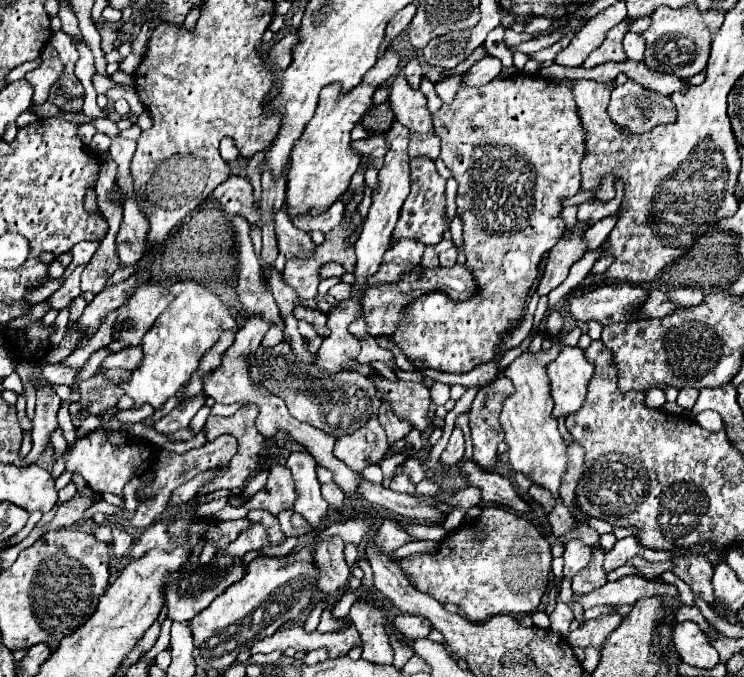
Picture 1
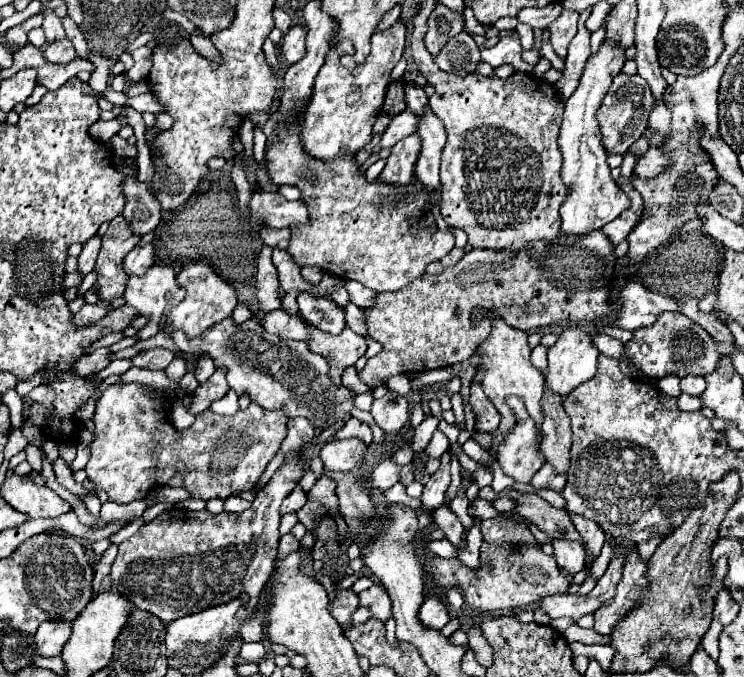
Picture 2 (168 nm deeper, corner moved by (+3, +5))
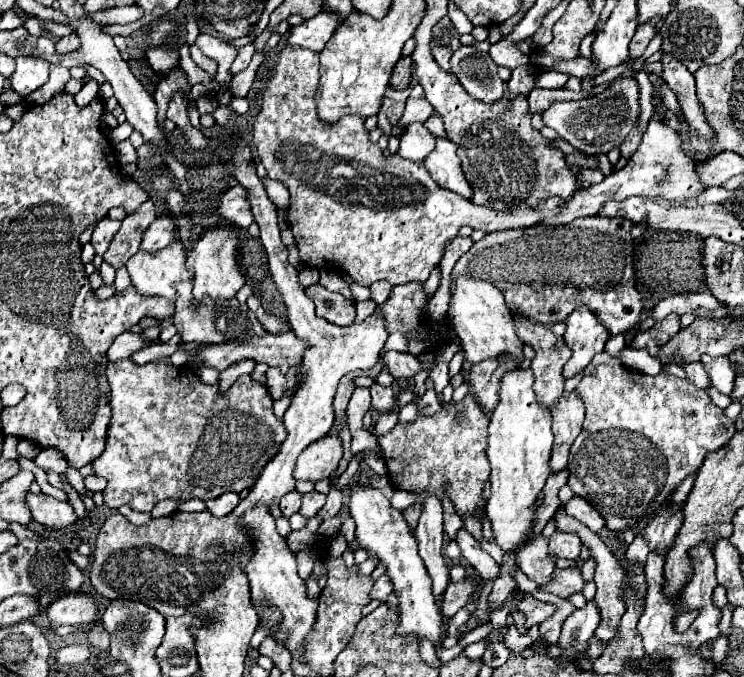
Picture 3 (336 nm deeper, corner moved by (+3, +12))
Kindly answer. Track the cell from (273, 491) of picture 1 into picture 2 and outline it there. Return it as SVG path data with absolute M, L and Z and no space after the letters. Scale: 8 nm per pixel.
M300 485L294 487L294 491L284 499L282 503L282 513L296 513L302 509L302 505L306 503L306 493L300 489Z

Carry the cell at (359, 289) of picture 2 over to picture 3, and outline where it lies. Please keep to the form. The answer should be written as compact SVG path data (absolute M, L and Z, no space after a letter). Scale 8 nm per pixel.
M386 280L374 282L374 284L370 286L370 292L372 292L372 300L374 300L376 304L382 304L382 302L388 298L390 290L392 290L392 286L390 286Z

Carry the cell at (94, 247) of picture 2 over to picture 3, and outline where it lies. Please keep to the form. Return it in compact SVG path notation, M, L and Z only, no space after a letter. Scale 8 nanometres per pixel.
M108 216L96 224L96 228L92 232L92 240L90 240L96 254L104 254L108 250L108 244L110 244L110 240L118 228L120 228L120 222L110 220Z

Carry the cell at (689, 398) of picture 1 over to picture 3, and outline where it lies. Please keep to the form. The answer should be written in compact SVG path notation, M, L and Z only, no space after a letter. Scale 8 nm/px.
M700 362L686 364L686 366L684 366L684 372L686 372L686 378L688 378L696 388L708 388L708 386L710 386L708 374L704 372L704 368L702 368Z

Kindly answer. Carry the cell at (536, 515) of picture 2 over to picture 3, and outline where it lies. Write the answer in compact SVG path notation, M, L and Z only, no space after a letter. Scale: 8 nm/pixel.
M558 508L556 514L554 514L554 522L556 522L556 530L560 532L574 532L580 536L582 544L590 550L590 556L596 560L596 572L594 572L594 582L598 586L596 590L596 604L600 608L600 624L596 628L596 636L602 638L604 642L608 642L610 638L616 636L616 626L620 622L620 616L624 614L624 598L622 598L622 592L624 592L624 568L620 564L620 560L612 554L612 550L600 540L598 534L590 532L588 528L584 528L584 524L580 524L576 518L568 516L564 512L564 508Z

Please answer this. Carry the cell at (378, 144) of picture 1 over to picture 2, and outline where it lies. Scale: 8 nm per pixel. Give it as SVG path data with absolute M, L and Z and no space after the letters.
M406 109L392 119L392 123L388 125L388 129L384 131L384 135L380 139L380 147L390 149L396 145L396 141L400 141L412 133L416 133L416 115L410 109Z

